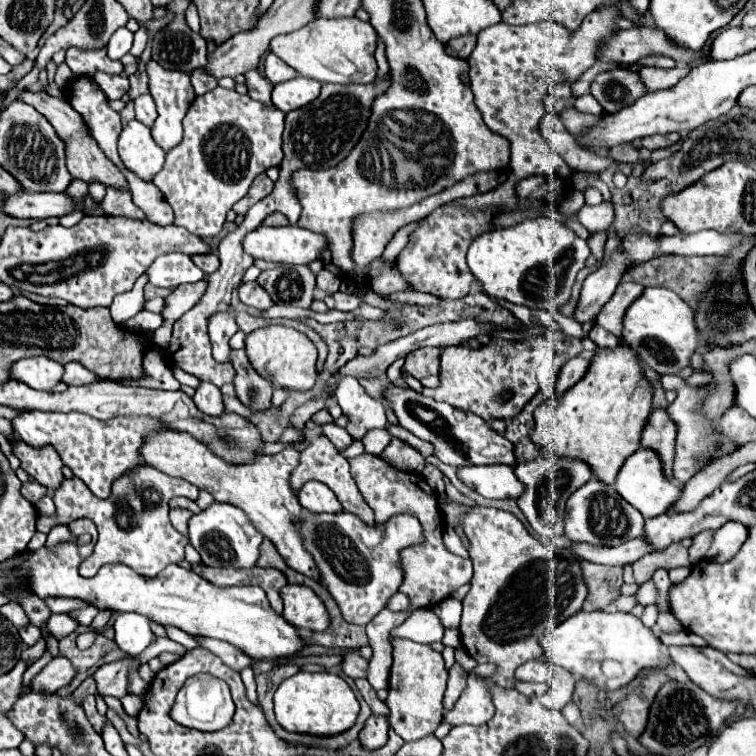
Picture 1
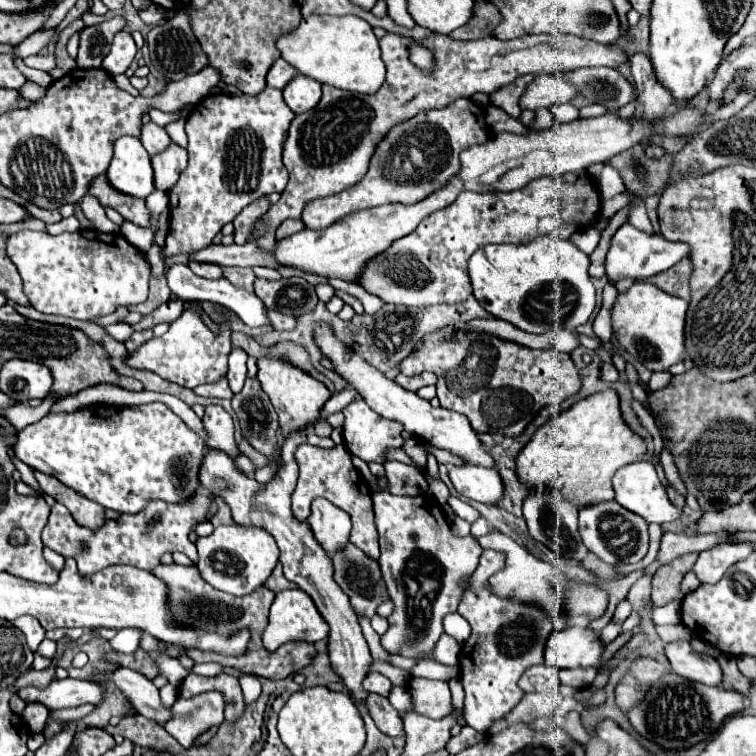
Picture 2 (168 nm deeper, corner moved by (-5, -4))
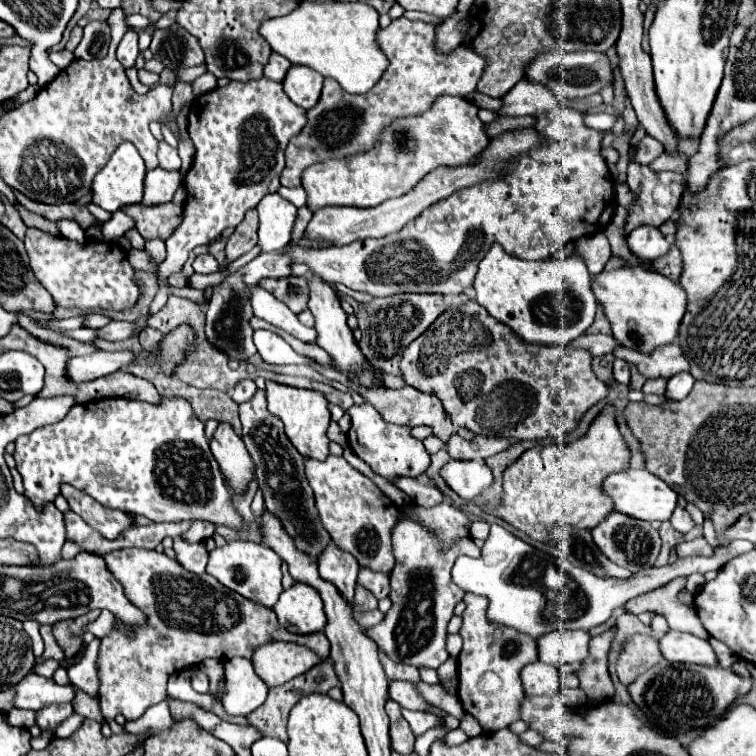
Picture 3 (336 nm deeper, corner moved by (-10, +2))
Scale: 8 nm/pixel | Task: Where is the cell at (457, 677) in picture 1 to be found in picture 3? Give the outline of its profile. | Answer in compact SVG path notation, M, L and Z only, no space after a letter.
M402 709L402 717L408 721L408 725L416 737L436 725L436 717L430 713L416 713L416 711Z

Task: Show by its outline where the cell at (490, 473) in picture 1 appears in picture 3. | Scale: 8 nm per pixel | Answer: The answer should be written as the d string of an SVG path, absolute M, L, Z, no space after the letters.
M450 459L440 469L440 475L446 481L446 485L466 501L476 499L482 493L482 489L490 487L490 483L492 483L492 473L484 465L484 461Z

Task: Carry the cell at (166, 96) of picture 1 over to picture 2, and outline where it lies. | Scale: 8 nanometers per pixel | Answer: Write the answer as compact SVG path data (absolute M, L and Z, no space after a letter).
M171 141L167 151L161 151L151 159L151 165L155 167L155 187L167 191L187 167L187 149Z

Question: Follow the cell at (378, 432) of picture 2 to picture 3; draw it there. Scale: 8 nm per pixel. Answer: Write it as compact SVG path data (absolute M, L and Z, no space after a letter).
M354 405L348 415L352 417L352 427L348 431L348 445L356 457L360 457L376 475L388 479L394 483L398 477L420 477L430 467L430 455L426 453L422 441L414 439L410 435L408 427L400 425L388 425L380 415L376 415L376 409L372 405Z

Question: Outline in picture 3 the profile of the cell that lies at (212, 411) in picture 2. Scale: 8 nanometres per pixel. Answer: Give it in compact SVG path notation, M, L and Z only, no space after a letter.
M218 425L214 439L210 441L210 449L232 491L246 493L248 483L254 479L254 463L242 439L236 433L232 433L228 425Z

